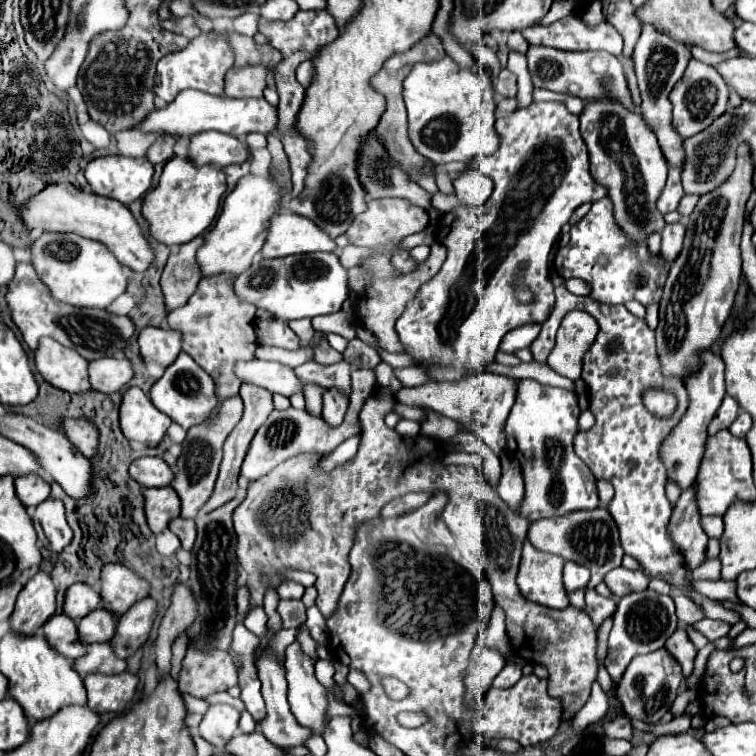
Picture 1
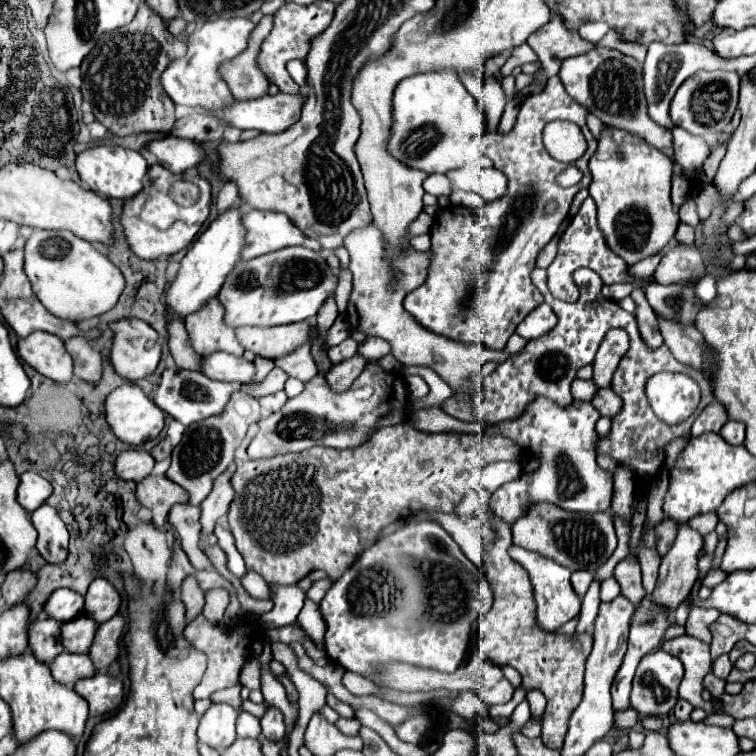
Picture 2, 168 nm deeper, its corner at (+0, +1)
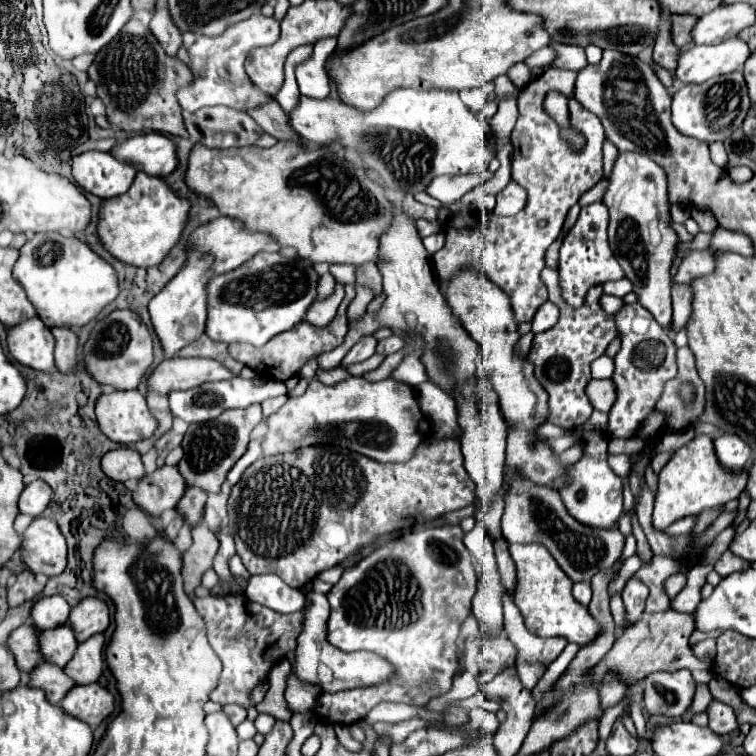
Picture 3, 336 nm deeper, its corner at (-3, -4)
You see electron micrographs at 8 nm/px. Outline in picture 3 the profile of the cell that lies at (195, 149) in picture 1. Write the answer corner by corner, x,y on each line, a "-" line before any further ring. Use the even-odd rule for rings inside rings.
157,132
137,134
121,144
115,144
111,154
117,160
129,162
133,168
147,172
149,176
167,176
177,166
173,142

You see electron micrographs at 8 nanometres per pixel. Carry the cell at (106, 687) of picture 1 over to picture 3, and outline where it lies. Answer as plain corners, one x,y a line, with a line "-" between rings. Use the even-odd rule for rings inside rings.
87,684
87,686
73,686
69,694
61,700
61,708
65,714
87,722
91,728
99,726
115,708
113,696
101,688
99,684

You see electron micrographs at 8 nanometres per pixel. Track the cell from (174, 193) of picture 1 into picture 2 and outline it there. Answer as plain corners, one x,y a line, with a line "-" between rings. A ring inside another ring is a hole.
152,165
150,177
150,189
146,187
142,189
142,193
128,199
120,217
126,241
140,259
170,257
180,249
188,247
204,225
204,221
208,219
212,205
212,187
200,175
176,175
162,165

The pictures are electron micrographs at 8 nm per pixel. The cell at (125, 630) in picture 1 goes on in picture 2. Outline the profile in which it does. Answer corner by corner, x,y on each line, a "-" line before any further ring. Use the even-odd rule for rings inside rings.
118,613
110,621
102,623
100,629
96,631
94,643
88,653
90,653
90,657
94,657
92,661
98,667
98,671
106,671
108,665
118,659
120,649
122,649
120,641
124,635
124,625
126,625
126,619

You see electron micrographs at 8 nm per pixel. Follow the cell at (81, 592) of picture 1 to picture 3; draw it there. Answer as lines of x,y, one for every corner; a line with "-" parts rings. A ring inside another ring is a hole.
43,596
33,604
31,620
33,620
33,626
39,632
43,632
43,630
51,630
67,624
69,612
71,612
71,606
65,602
65,598

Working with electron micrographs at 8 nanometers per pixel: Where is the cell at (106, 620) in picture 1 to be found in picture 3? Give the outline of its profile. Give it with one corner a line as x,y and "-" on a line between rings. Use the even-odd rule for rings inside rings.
69,624
53,628
53,630
45,630
39,634
39,646
41,646
41,654
45,662
53,662
57,666
65,666
75,650
77,650
77,640
75,634
71,630

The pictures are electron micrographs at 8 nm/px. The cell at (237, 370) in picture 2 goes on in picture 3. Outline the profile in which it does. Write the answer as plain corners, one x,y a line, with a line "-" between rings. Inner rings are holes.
173,356
151,370
147,378
147,390
157,394
169,394
173,390
189,390
205,382
227,378
233,378
233,374
217,360

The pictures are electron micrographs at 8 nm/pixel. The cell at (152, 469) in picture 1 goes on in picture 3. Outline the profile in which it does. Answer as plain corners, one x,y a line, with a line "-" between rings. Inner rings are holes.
117,448
107,452
101,460
101,468
105,470
105,476
115,482
139,480
145,476
141,454
131,448

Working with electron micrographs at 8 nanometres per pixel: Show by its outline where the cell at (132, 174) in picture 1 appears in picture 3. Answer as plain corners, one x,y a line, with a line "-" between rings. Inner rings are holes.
83,152
73,158
73,178
85,190
99,198
125,194
133,184
137,170
113,158
109,152

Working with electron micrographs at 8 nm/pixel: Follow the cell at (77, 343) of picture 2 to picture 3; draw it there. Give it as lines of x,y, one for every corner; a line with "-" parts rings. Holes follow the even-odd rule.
51,328
53,336
55,336
55,366
61,372
71,372
75,368
75,364
79,362
77,356
77,336
73,330
69,328

